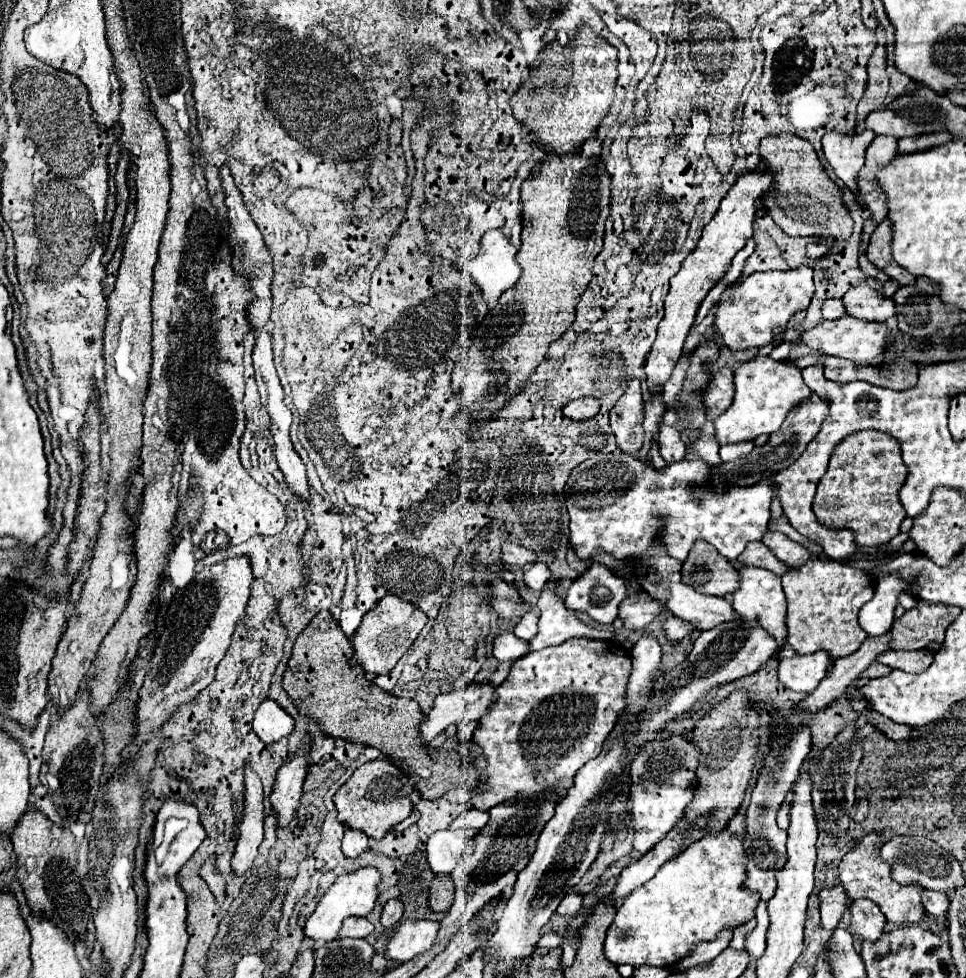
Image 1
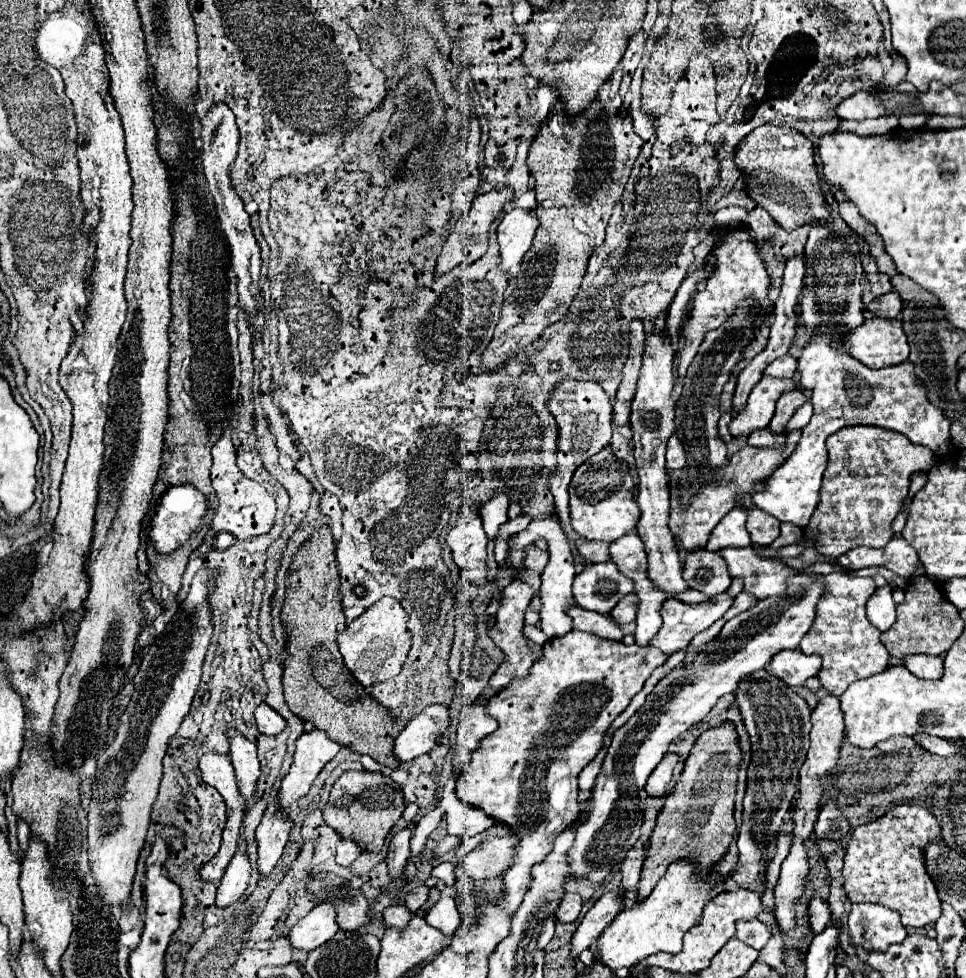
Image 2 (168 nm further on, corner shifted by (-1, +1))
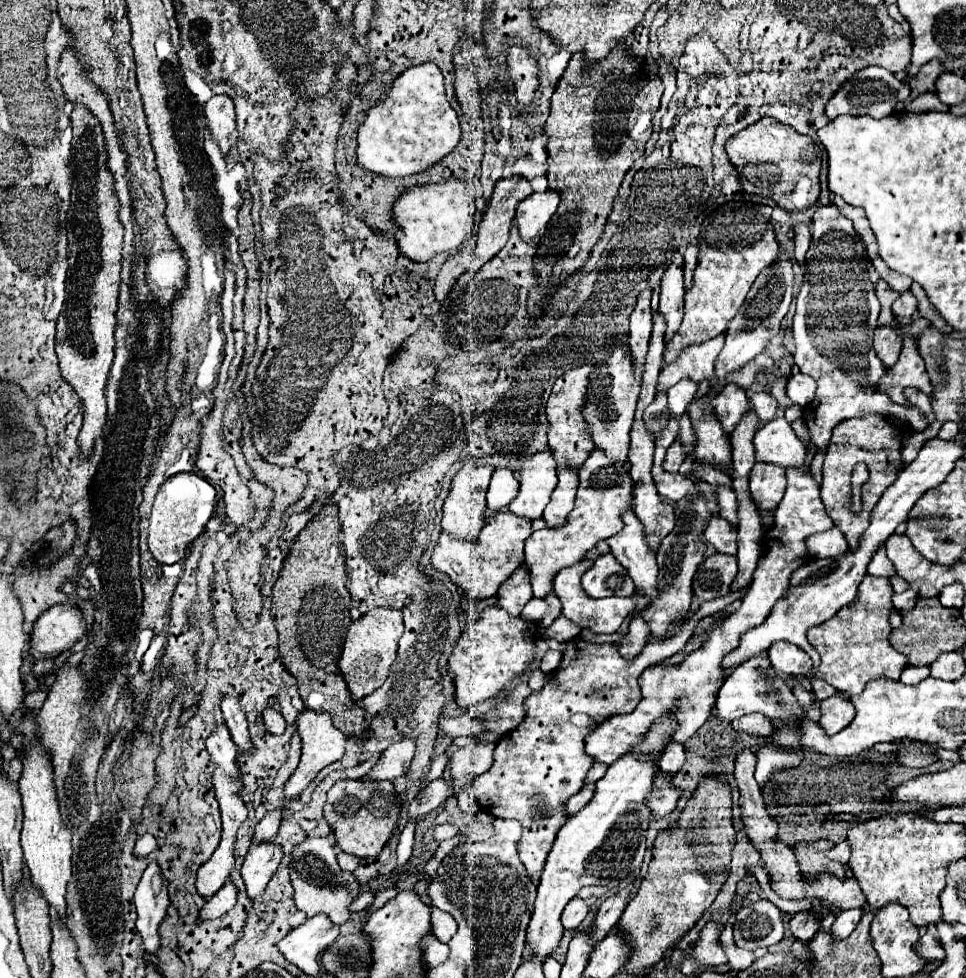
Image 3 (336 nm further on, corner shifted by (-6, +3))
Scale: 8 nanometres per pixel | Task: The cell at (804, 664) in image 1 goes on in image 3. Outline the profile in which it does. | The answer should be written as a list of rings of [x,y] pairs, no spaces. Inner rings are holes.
[[[777,642],[769,650],[769,660],[777,672],[791,674],[795,678],[807,676],[807,672],[813,668],[813,660],[797,646],[791,646],[789,642]]]

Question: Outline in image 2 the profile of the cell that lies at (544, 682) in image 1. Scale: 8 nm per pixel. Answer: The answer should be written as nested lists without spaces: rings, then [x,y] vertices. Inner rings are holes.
[[[572,630],[566,636],[552,638],[544,646],[544,654],[538,662],[534,662],[530,674],[526,678],[514,678],[506,690],[494,696],[486,712],[498,720],[498,730],[482,740],[476,750],[470,768],[456,780],[458,798],[468,806],[482,808],[490,818],[508,824],[516,836],[518,844],[514,846],[514,858],[510,860],[510,868],[504,874],[506,892],[498,906],[506,912],[514,914],[524,900],[524,894],[530,886],[532,866],[540,864],[550,848],[554,848],[554,836],[572,824],[578,816],[578,774],[594,760],[598,750],[602,748],[602,738],[614,718],[622,714],[630,700],[642,690],[644,682],[650,674],[662,666],[668,656],[654,648],[638,648],[636,644],[626,646],[622,642],[604,640],[594,634],[586,634],[580,630]]]

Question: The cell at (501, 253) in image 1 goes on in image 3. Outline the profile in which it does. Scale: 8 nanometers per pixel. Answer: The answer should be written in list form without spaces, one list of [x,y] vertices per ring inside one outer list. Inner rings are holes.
[[[553,190],[541,194],[535,192],[517,204],[515,224],[519,228],[523,242],[533,242],[539,236],[539,232],[547,226],[547,222],[555,214],[557,204],[559,204],[559,196]]]

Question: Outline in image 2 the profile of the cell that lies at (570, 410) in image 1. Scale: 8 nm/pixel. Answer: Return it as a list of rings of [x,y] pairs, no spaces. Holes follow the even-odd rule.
[[[564,378],[562,382],[558,382],[558,386],[554,388],[554,392],[550,394],[546,408],[550,410],[550,414],[554,416],[556,424],[558,424],[558,450],[556,450],[556,470],[550,476],[548,488],[554,496],[554,504],[556,504],[556,514],[562,520],[562,528],[568,534],[568,538],[572,542],[576,542],[578,552],[588,560],[588,562],[606,562],[610,560],[608,554],[608,544],[604,542],[588,542],[576,536],[576,532],[570,526],[570,516],[568,516],[568,484],[570,478],[574,474],[574,470],[584,464],[590,456],[594,456],[596,452],[600,452],[612,436],[612,406],[610,400],[606,396],[606,392],[602,390],[602,386],[598,382],[586,382],[586,380],[570,380]]]

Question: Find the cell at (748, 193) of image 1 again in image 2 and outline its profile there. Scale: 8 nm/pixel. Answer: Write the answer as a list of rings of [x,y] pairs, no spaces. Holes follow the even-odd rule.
[[[706,260],[706,264],[700,270],[696,270],[690,278],[686,278],[682,282],[682,286],[678,288],[676,298],[674,298],[674,302],[672,302],[670,310],[668,310],[668,320],[666,320],[666,332],[668,332],[668,336],[676,336],[680,332],[682,322],[686,318],[686,310],[690,306],[690,300],[692,300],[694,292],[696,292],[696,286],[698,286],[700,280],[704,280],[710,274],[710,270],[712,268],[710,268],[710,264]]]

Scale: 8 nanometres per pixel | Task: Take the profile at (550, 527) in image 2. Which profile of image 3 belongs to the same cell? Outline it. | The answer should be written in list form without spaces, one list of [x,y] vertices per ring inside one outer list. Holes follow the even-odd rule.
[[[561,466],[555,494],[551,494],[551,502],[547,504],[547,510],[543,514],[547,528],[561,528],[567,524],[567,516],[573,510],[577,484],[579,484],[577,470]]]

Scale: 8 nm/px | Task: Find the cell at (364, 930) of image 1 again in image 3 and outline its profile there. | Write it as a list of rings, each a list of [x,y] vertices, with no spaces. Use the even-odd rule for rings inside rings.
[[[307,838],[307,842],[295,846],[291,858],[291,884],[295,888],[295,904],[307,916],[327,914],[335,924],[345,924],[351,916],[349,906],[361,894],[361,884],[353,872],[341,872],[331,838]]]

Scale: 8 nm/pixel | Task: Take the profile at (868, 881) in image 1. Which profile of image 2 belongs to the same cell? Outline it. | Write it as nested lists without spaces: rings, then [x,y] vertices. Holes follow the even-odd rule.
[[[896,806],[878,820],[854,828],[852,838],[846,846],[844,856],[844,890],[852,902],[874,902],[890,910],[896,910],[902,916],[906,928],[924,928],[934,924],[940,918],[940,898],[932,878],[924,866],[924,850],[930,842],[940,842],[940,822],[922,806]]]

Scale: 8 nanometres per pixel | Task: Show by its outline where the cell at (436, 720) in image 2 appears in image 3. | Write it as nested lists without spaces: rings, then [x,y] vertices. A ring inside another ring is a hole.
[[[403,738],[391,744],[367,776],[371,780],[395,780],[397,776],[403,776],[409,770],[411,760],[415,756],[415,744],[417,738]]]

